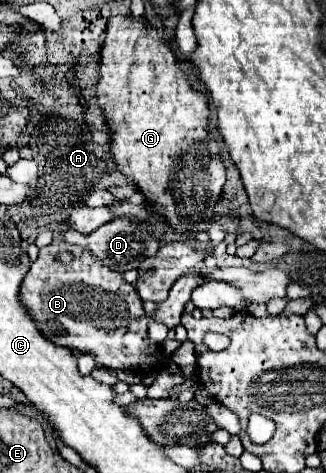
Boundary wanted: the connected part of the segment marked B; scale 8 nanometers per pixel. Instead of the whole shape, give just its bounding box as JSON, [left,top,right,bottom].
[19,230,169,376]

